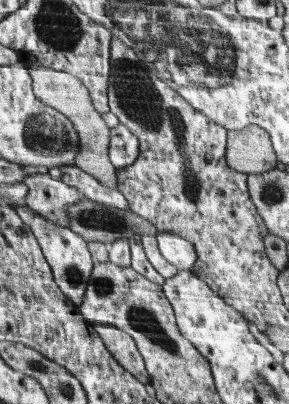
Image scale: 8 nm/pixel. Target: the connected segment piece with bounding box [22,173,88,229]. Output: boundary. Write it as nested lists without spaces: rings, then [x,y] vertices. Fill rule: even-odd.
[[[50,173],[29,175],[23,179],[22,183],[28,187],[28,193],[22,203],[36,211],[37,214],[43,214],[49,222],[69,229],[71,229],[71,215],[67,208],[77,204],[84,197],[88,199],[77,187],[53,178]]]

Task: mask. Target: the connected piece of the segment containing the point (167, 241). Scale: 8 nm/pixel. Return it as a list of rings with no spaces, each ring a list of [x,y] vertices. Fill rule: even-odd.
[[[160,232],[157,237],[163,256],[180,271],[191,271],[191,268],[197,264],[199,253],[189,240],[169,232]]]

